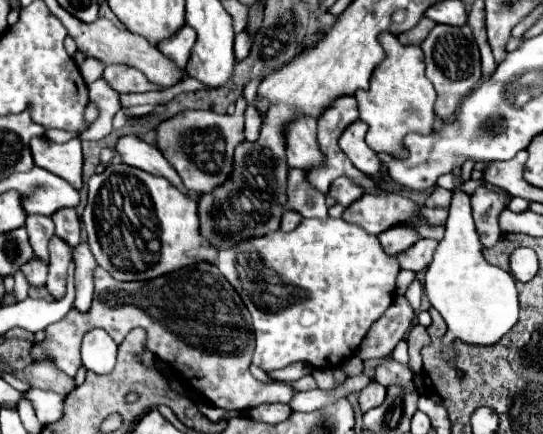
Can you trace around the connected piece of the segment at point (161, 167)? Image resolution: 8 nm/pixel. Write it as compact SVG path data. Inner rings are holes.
M122 137L122 139L118 141L118 145L116 145L116 151L120 153L120 157L122 157L122 161L124 161L126 165L132 165L132 167L136 167L136 169L144 169L146 173L156 175L156 177L164 177L164 179L168 179L174 187L178 187L184 195L188 195L188 197L192 197L192 199L196 199L196 201L200 199L198 193L192 193L192 191L188 191L188 189L184 187L182 179L180 179L178 173L174 171L174 167L168 163L168 159L166 159L156 147L144 143L144 141L138 139L138 137Z

